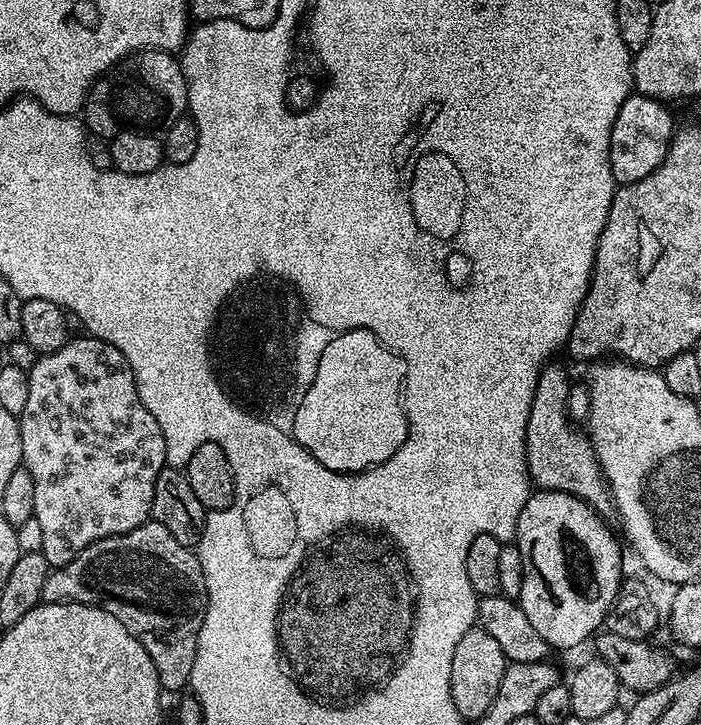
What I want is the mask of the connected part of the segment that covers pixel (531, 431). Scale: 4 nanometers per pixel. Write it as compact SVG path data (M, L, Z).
M549 362L536 379L534 402L530 402L530 418L526 422L526 466L528 479L537 489L546 492L565 492L584 500L601 514L613 511L612 493L604 481L604 471L596 457L591 439L568 417L566 398L570 379L564 368Z

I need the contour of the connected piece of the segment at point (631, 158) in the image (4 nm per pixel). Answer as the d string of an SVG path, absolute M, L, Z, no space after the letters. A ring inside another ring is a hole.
M630 94L626 102L622 102L610 134L610 166L617 185L633 184L646 178L666 158L674 127L671 114L664 108L667 107L661 101L639 94Z

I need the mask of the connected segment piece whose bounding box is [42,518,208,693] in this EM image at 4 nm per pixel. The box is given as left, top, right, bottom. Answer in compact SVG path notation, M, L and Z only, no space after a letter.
M150 518L124 536L102 538L86 546L86 550L70 558L66 566L51 569L46 586L42 586L42 601L108 606L111 600L116 600L114 611L121 618L127 617L132 608L130 627L146 638L161 689L165 693L183 693L189 687L190 670L194 670L198 634L208 608L201 557L196 554L193 549L182 546L166 526Z

